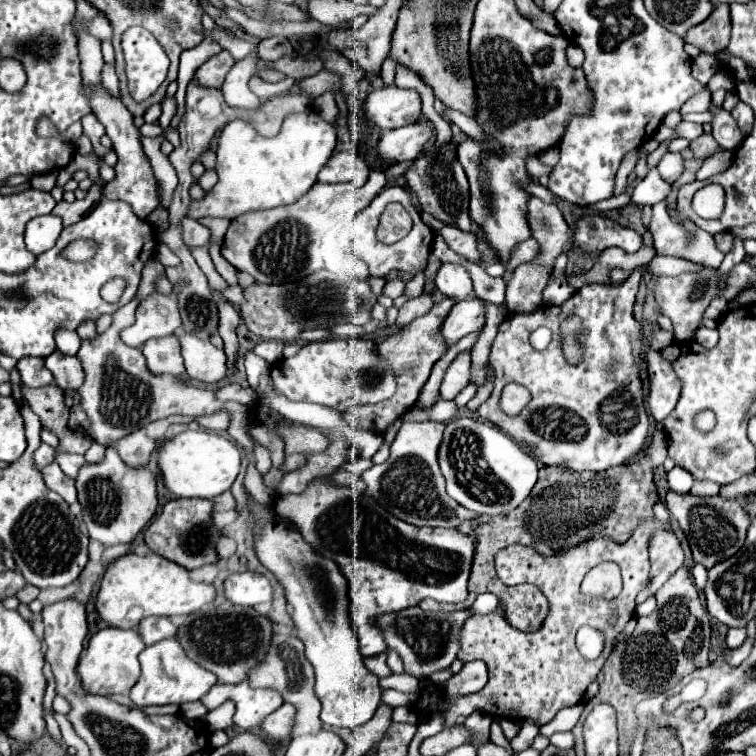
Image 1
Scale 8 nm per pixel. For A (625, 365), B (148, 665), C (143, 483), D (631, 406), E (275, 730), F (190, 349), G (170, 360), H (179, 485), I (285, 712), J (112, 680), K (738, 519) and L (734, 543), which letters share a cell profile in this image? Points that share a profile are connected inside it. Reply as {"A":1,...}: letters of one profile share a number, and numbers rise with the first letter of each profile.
{"A":1,"B":2,"C":3,"D":1,"E":4,"F":5,"G":6,"H":7,"I":4,"J":8,"K":9,"L":9}

